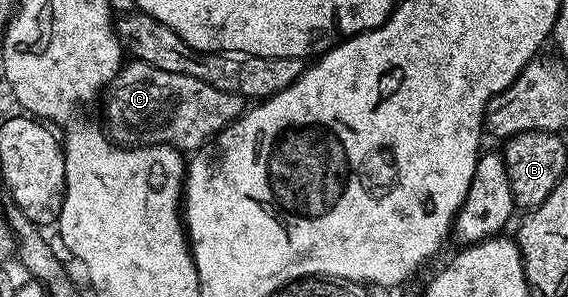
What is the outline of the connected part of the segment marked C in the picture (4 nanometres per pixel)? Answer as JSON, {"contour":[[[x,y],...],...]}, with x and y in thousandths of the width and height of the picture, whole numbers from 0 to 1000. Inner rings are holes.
{"contour":[[[241,199],[218,212],[188,286],[185,337],[187,323],[185,431],[195,468],[211,492],[298,485],[303,498],[317,505],[342,505],[352,498],[393,431],[403,428],[431,374],[431,337],[426,323],[382,303],[382,290],[368,290],[368,276],[354,276],[333,249],[298,249],[298,236],[276,236],[276,222],[262,222],[254,202]]]}

